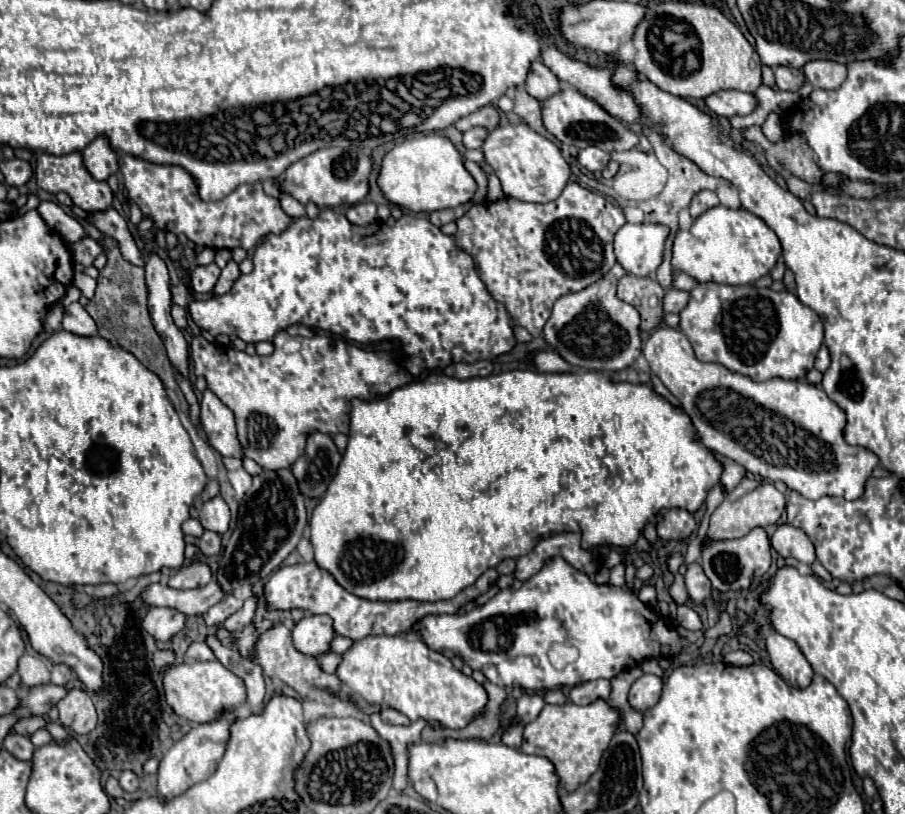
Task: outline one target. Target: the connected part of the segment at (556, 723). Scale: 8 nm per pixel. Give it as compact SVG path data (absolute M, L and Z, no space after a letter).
M596 699L590 705L576 705L572 701L564 705L544 705L540 715L526 725L520 751L530 755L542 755L550 759L560 775L560 783L566 791L574 791L586 783L598 769L600 757L608 747L612 735L620 725L620 713L604 699Z

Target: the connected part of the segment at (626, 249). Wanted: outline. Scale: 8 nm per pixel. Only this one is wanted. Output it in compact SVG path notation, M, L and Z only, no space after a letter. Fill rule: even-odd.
M626 223L614 237L614 253L618 263L638 277L654 273L664 259L664 243L670 235L666 225Z

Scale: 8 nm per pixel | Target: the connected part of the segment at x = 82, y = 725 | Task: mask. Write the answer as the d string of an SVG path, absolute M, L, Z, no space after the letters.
M72 689L68 691L68 695L58 701L58 711L60 711L60 723L64 727L68 727L70 731L84 735L94 731L98 715L94 709L94 703L90 699L90 695L82 689Z

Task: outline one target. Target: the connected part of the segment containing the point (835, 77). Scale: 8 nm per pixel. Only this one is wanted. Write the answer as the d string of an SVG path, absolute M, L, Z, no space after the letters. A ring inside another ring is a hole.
M808 61L802 67L806 81L812 83L812 87L820 89L838 89L842 81L846 79L846 65L836 61Z

